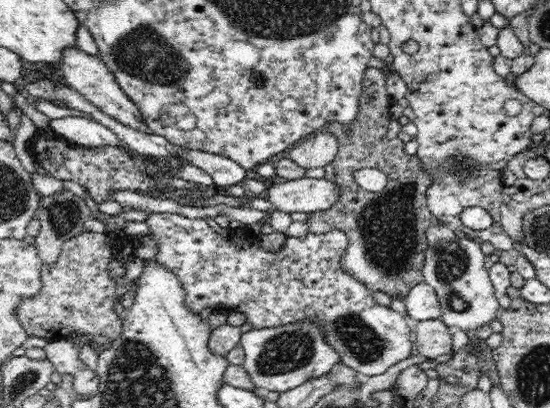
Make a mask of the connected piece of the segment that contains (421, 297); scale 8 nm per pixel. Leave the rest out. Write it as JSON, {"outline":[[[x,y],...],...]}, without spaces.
{"outline":[[[424,281],[410,289],[404,301],[407,313],[412,319],[424,321],[441,317],[442,310],[436,291]]]}

